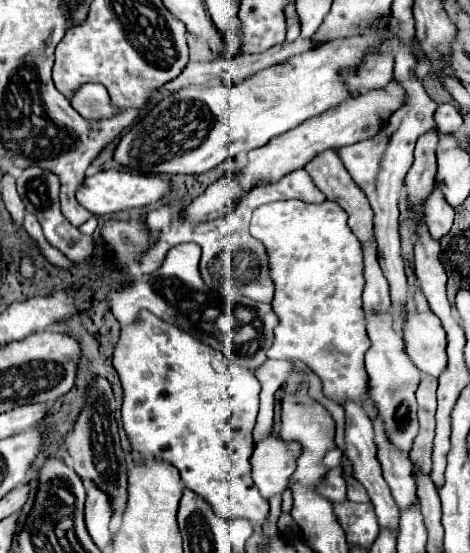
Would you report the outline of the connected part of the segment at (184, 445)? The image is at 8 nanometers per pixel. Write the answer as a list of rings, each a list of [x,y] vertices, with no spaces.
[[[142,311],[142,323],[136,325],[124,325],[122,327],[122,335],[120,341],[114,349],[114,367],[120,375],[122,387],[124,387],[124,403],[122,403],[122,423],[124,423],[124,431],[130,439],[130,445],[134,451],[138,451],[142,457],[146,459],[158,459],[164,463],[174,465],[180,471],[182,483],[198,493],[202,499],[206,499],[212,507],[214,513],[218,513],[224,519],[234,519],[234,517],[244,517],[248,521],[252,521],[252,525],[264,525],[266,515],[268,515],[268,501],[262,499],[256,483],[252,481],[252,465],[250,465],[250,457],[254,453],[254,439],[252,439],[252,429],[256,425],[256,415],[258,415],[258,395],[260,395],[260,381],[256,379],[254,373],[238,367],[236,363],[230,363],[230,359],[226,359],[226,355],[222,355],[220,351],[214,351],[212,347],[206,343],[200,343],[196,337],[192,337],[190,333],[178,329],[178,327],[170,327],[168,323],[162,323],[158,319],[154,319],[154,315],[146,315],[146,311]]]

